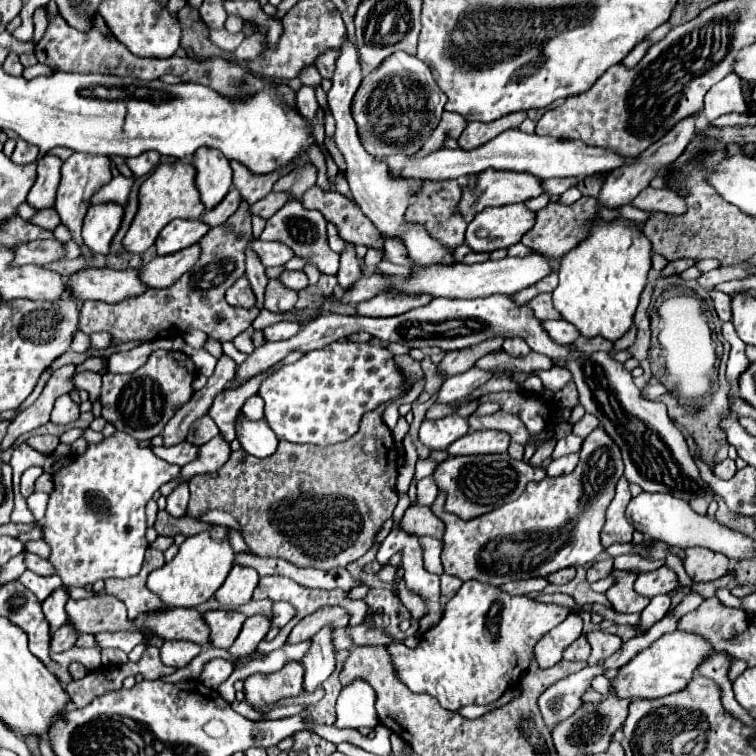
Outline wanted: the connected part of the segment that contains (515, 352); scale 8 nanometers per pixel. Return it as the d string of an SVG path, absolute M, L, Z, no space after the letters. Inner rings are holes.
M508 338L504 340L504 346L502 346L510 356L524 356L530 352L530 346L526 342L522 342L520 338Z

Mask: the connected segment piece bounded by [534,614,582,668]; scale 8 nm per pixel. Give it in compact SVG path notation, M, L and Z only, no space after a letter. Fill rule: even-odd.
M570 614L562 624L550 630L534 648L540 668L550 668L562 660L562 652L582 634L582 618Z

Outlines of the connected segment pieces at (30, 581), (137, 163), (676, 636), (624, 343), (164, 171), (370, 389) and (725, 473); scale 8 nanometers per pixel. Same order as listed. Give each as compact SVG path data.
M26 570L18 580L20 580L28 590L32 590L40 602L46 600L46 598L52 594L54 588L62 586L62 580L60 580L56 574L52 574L52 576L38 576L38 574L30 572L30 570Z
M150 150L150 152L146 152L146 154L140 154L140 156L134 156L134 158L126 160L126 164L132 168L134 176L138 178L138 176L148 174L148 172L158 164L158 160L160 160L160 154L154 152L154 150Z
M676 630L672 634L664 634L650 648L638 652L628 664L618 668L616 678L612 678L612 694L616 698L660 698L684 690L692 678L696 666L714 652L712 646L698 634Z
M633 324L630 330L625 335L623 335L622 338L616 341L616 343L614 344L614 348L612 349L612 352L610 352L610 354L614 355L616 352L625 350L630 347L636 339L636 334L637 328L635 324Z
M178 160L172 164L158 164L156 170L142 182L138 192L138 212L122 240L122 246L128 252L134 252L134 254L146 252L154 244L160 230L174 218L196 220L202 216L204 204L200 200L200 192L194 186L194 176L196 176L194 166Z
M334 342L322 350L304 354L298 362L282 366L278 372L268 376L258 394L264 398L266 422L278 436L278 440L328 446L350 438L360 424L366 410L374 410L378 404L396 398L402 392L402 374L394 366L392 354L382 344L358 344L358 342Z
M726 458L726 460L718 462L718 464L714 466L714 474L716 474L718 478L722 478L722 480L730 480L730 478L736 474L736 464L734 464L734 460Z

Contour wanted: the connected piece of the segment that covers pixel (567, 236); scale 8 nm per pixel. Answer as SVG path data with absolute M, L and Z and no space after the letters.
M582 196L578 202L566 206L560 202L550 202L546 208L536 212L536 224L528 230L520 242L530 246L532 250L544 254L546 258L562 258L570 248L574 248L584 236L586 228L584 222L596 218L596 200L592 196Z

